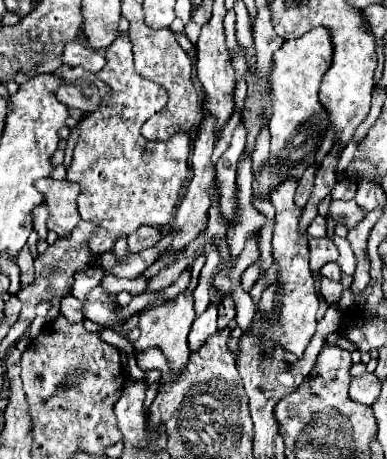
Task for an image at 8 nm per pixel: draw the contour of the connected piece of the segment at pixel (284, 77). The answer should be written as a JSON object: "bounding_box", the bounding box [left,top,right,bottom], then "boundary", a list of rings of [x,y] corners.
{"bounding_box":[253,27,331,195],"boundary":[[[315,27],[309,33],[301,35],[299,39],[285,41],[279,51],[275,51],[275,69],[271,73],[271,91],[273,91],[273,115],[269,121],[269,131],[271,131],[271,153],[267,165],[263,165],[261,173],[255,175],[253,181],[253,191],[267,195],[271,185],[277,181],[281,183],[285,177],[301,177],[303,171],[313,163],[315,153],[319,151],[323,137],[329,129],[327,121],[327,109],[319,105],[319,81],[323,79],[323,73],[331,67],[331,31],[327,27]]]}

